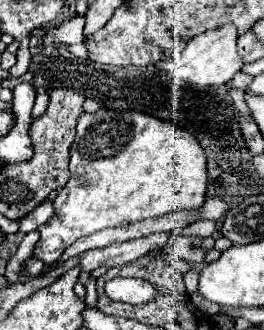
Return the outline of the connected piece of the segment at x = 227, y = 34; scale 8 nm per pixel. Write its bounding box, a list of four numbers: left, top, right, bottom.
[156,24,244,86]

